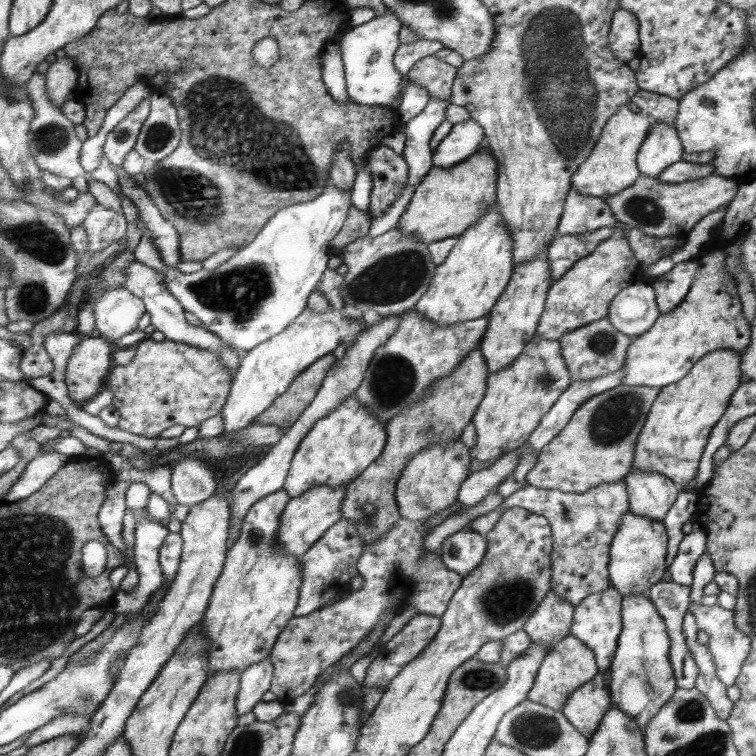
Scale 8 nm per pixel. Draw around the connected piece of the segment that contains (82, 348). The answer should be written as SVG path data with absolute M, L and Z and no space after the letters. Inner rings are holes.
M85 335L70 359L66 382L76 401L90 401L106 388L116 353L103 336Z

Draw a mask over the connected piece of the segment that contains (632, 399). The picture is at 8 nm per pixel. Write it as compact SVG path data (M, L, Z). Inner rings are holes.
M619 385L591 396L569 418L568 424L538 453L534 468L526 475L528 484L536 488L582 494L604 483L619 483L631 471L638 435L649 408L660 392L658 387Z

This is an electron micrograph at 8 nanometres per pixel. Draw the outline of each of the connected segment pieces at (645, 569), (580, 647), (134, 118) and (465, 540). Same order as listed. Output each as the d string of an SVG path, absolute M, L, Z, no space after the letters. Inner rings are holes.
M625 512L609 548L610 585L622 595L646 594L656 582L662 581L668 568L665 563L668 535L662 520L652 520L646 516L636 516Z
M568 635L560 643L554 645L550 649L544 661L539 666L535 676L534 686L527 694L527 698L546 705L548 708L554 708L556 711L562 711L566 704L567 698L574 692L582 683L592 680L599 670L596 664L594 653L587 648L582 641L576 636Z
M151 99L142 102L108 137L105 155L114 165L124 168L127 156L136 148L142 129L150 119L152 104Z
M461 530L444 542L442 554L445 563L465 578L480 566L487 550L488 539L485 535Z

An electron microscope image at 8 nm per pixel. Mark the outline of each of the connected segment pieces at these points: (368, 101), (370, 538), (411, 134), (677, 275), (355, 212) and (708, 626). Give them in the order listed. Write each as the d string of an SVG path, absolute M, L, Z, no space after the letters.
M391 9L384 16L376 16L371 21L354 27L339 41L343 48L343 57L347 68L347 81L352 101L377 108L380 105L400 107L403 99L402 74L395 63L398 49L401 47L403 20Z
M478 345L470 355L462 359L454 374L444 376L421 402L407 408L389 422L389 443L384 454L362 476L348 485L343 508L345 518L357 522L367 545L380 540L402 520L397 490L406 467L427 448L435 444L452 444L458 440L464 427L473 420L474 413L484 398L489 373L488 363Z
M432 99L426 110L406 124L407 147L404 155L411 167L409 184L416 186L416 189L426 181L436 166L432 140L436 137L438 128L448 122L448 110L452 104L452 99Z
M696 260L679 262L669 272L649 280L655 290L658 310L662 314L670 312L685 299L698 267Z
M352 206L350 214L348 214L348 220L346 220L346 228L341 230L340 234L329 242L332 255L344 255L350 244L368 237L372 225L373 220L367 212Z
M689 602L688 611L694 616L700 632L707 634L709 642L707 648L714 659L718 678L727 687L734 686L742 670L742 665L746 662L746 658L750 653L750 638L746 636L745 632L736 628L733 620L734 612L732 610L726 610L718 606L718 604L703 606L702 604L696 605L696 603Z

